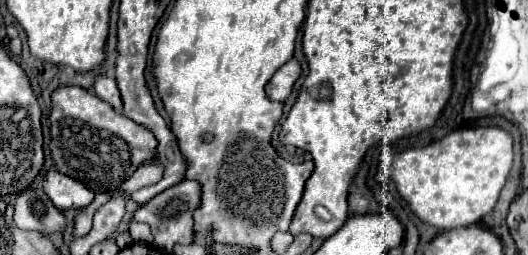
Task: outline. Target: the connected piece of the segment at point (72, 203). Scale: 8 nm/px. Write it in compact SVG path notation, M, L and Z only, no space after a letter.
M49 170L43 182L45 194L59 210L81 210L93 202L93 192L57 170Z

